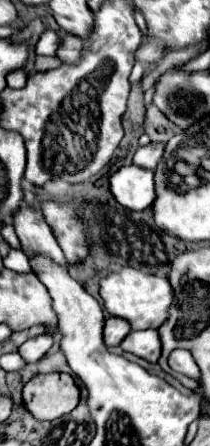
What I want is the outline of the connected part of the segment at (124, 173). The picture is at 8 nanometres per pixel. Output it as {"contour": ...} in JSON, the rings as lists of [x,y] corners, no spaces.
{"contour":[[[138,165],[122,167],[110,177],[110,189],[116,201],[126,209],[144,211],[156,199],[154,171],[142,169]]]}

